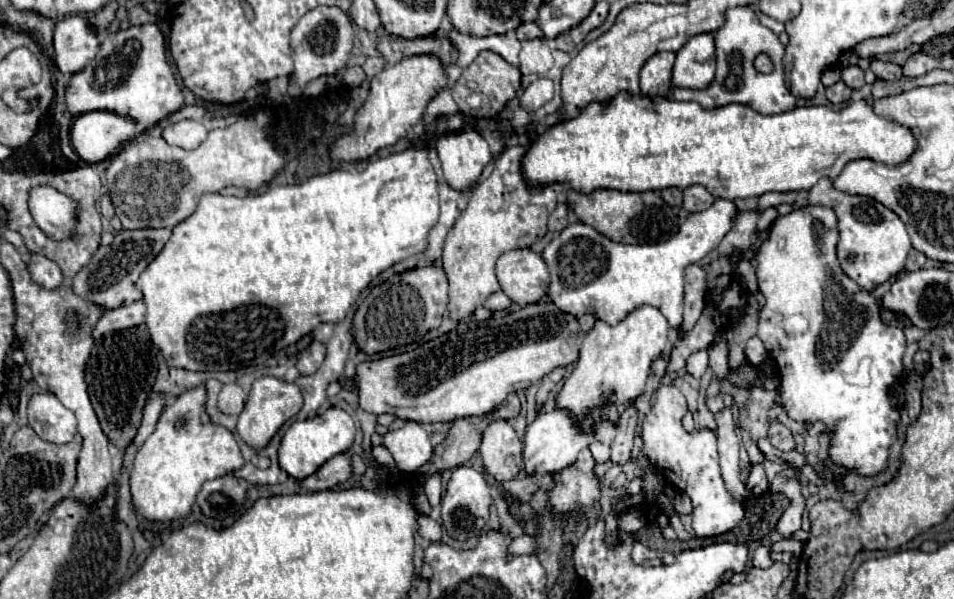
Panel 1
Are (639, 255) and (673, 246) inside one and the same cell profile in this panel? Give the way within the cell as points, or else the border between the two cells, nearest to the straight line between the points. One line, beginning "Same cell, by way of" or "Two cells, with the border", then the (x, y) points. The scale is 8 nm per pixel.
Same cell, by way of (643, 253), (658, 257)

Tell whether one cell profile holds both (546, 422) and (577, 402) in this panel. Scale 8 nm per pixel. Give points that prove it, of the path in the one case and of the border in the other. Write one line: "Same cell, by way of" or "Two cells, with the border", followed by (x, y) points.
Two cells, with the border (557, 408), (567, 407), (570, 409), (571, 413), (576, 415), (579, 427), (582, 427), (585, 431), (590, 430), (598, 422), (598, 419), (612, 421)

